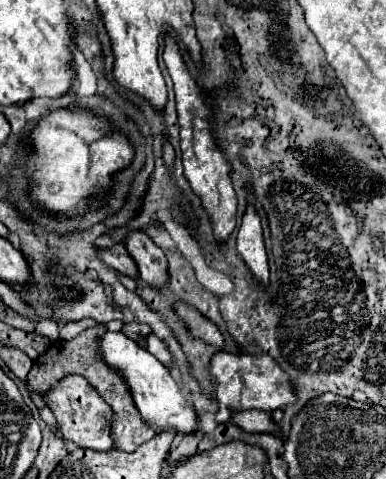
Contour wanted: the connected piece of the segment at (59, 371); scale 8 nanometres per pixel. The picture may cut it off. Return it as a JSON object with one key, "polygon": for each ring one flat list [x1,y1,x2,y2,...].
{"polygon":[[98,324,98,326,94,326,94,328,86,328,84,332,80,332,80,334,78,334,74,340,70,340,70,342,58,340,58,342,54,342,54,344,50,344,50,348,34,360,34,366,32,366,32,370,28,372,28,376,26,376,26,388,28,388,28,392,36,392,36,394,40,394,40,396,44,398,46,392,54,387,57,382,67,374,84,376,84,378,96,388,96,392,98,392,98,394,112,406,112,410,114,410,114,446,120,448,120,450,124,450,124,452,132,452,132,450,136,450,140,444,144,444,144,442,148,442,150,438,154,438,156,430,154,430,152,426,148,426,148,424,142,420,140,412,136,410,136,404,134,404,134,400,132,400,132,394,130,394,130,388,128,388,126,380,124,380,120,374,116,374,116,370,114,370,112,366,108,366,108,364,100,358,96,344,102,340,104,332,106,332,106,326,104,326,104,324]]}

